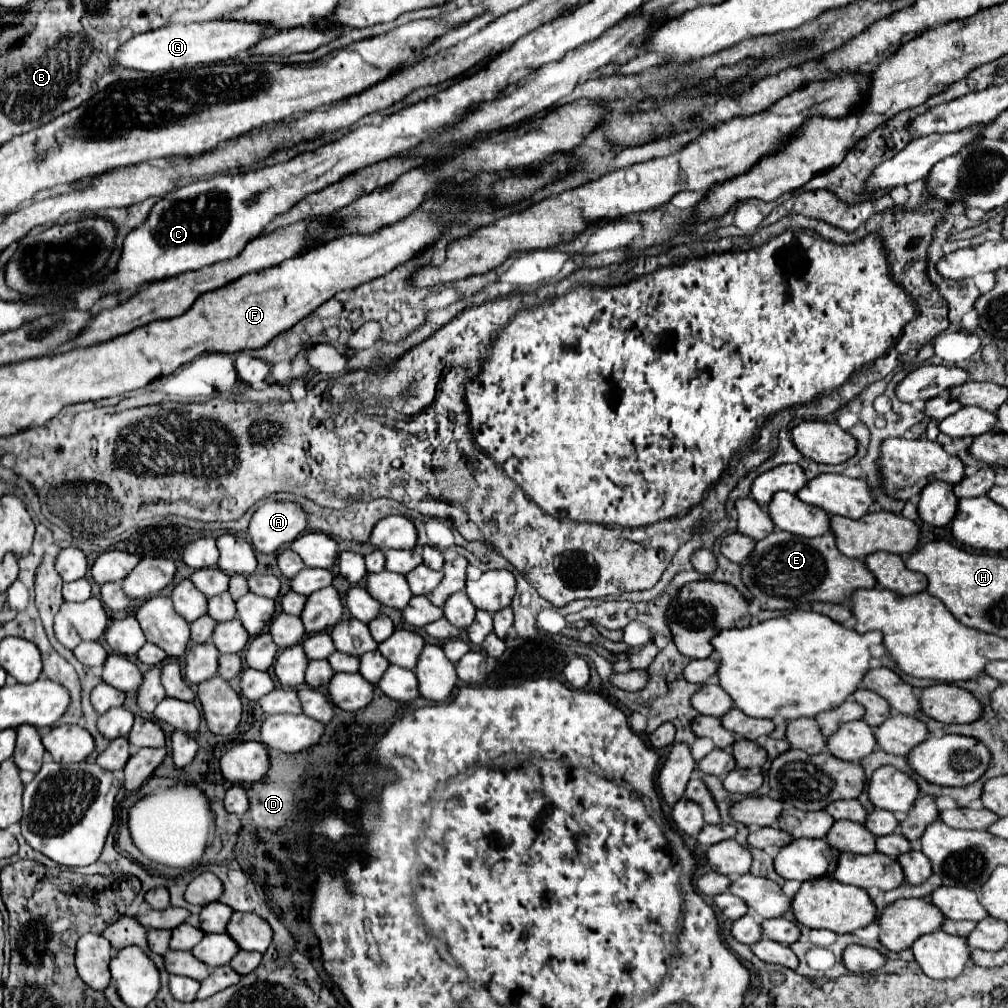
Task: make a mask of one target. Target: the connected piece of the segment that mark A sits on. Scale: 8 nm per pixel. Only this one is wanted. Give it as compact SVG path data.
M267 502L249 522L249 538L255 550L273 554L283 544L293 542L305 530L305 514L293 502Z

